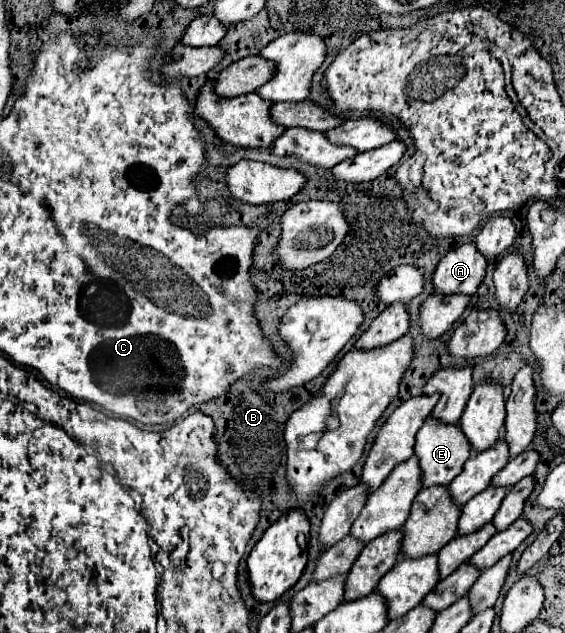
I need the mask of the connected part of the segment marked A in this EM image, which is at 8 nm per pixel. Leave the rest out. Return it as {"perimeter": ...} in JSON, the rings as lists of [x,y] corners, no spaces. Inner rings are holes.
{"perimeter":[[[466,242],[450,250],[434,272],[436,294],[468,294],[472,296],[486,276],[486,258],[474,242]]]}

